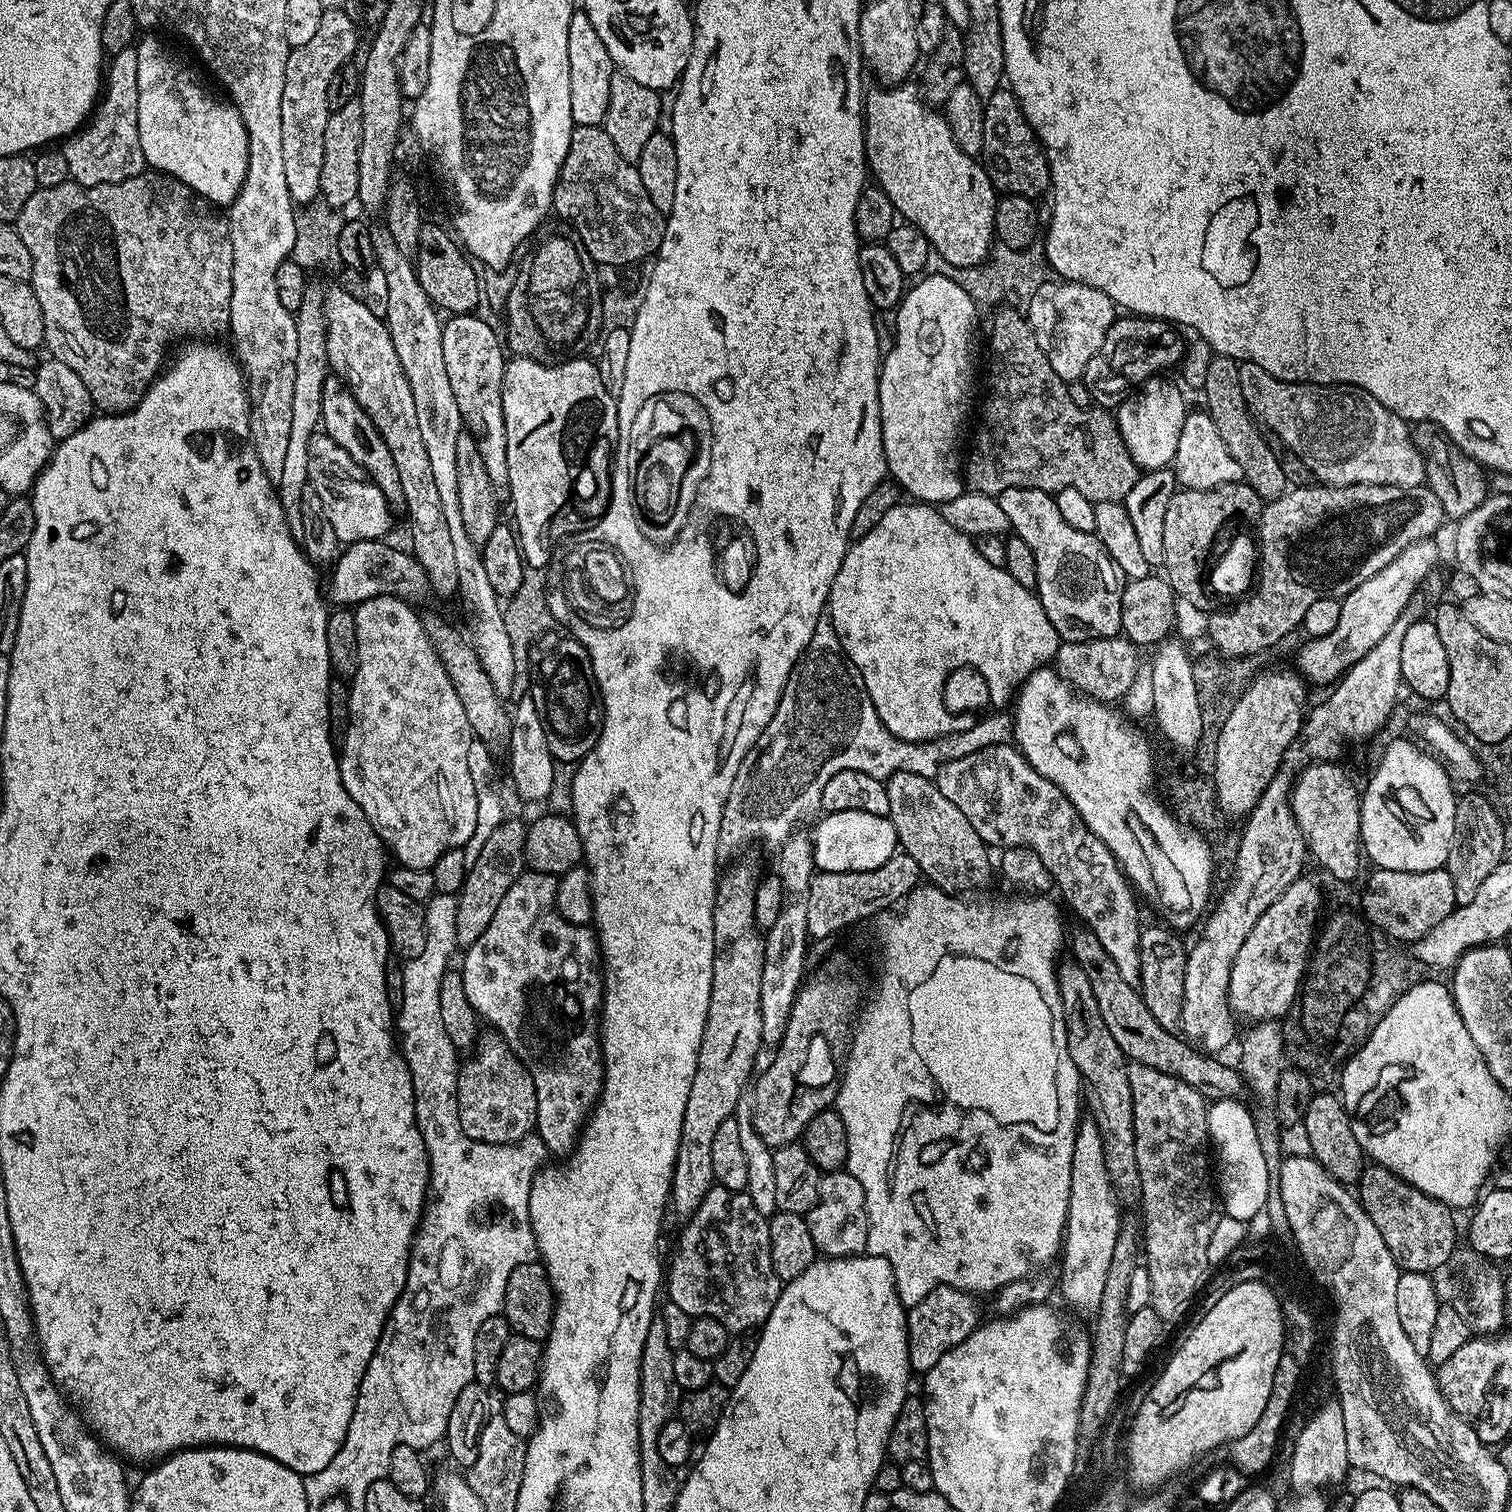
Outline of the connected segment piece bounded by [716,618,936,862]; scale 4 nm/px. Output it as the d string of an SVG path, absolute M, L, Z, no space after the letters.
M822 618L814 630L814 638L810 638L806 650L796 661L796 667L788 675L774 718L770 718L758 742L746 754L742 766L738 766L734 786L730 786L730 798L722 810L717 857L721 861L735 861L739 857L736 855L746 851L751 844L769 844L773 850L779 849L797 831L796 823L807 812L820 808L826 782L830 782L830 778L842 770L858 770L882 781L899 770L935 777L936 764L932 764L932 752L904 748L906 743L907 740L899 740L890 734L890 730L880 721L878 710L874 708L874 702L864 684L864 676L849 662L848 655L842 650L842 642L831 619Z

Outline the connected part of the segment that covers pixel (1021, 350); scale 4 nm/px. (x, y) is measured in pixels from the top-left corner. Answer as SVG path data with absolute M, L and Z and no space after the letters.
M1000 306L994 312L992 337L988 340L988 348L992 351L992 373L988 376L992 397L984 404L976 445L966 452L966 463L962 468L965 485L973 492L994 497L1011 488L1037 488L1053 494L1064 488L1077 488L1095 503L1123 501L1124 496L1134 490L1134 482L1138 482L1142 469L1130 456L1130 450L1126 450L1113 413L1103 412L1100 406L1089 409L1074 406L1066 381L1054 374L1050 358L1042 354L1027 315L1016 308L1019 307Z

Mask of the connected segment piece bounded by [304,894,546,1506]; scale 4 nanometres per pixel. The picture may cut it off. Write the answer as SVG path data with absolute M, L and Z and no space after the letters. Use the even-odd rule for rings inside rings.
M433 895L427 901L424 917L426 946L418 958L403 965L403 1003L395 1017L394 1028L402 1041L404 1061L408 1063L416 1091L416 1125L428 1151L430 1199L420 1218L416 1237L412 1240L406 1286L384 1324L378 1346L366 1366L366 1374L362 1374L354 1418L350 1418L350 1430L346 1430L342 1450L334 1454L334 1462L330 1462L326 1470L304 1477L304 1489L308 1503L312 1506L339 1495L353 1506L363 1505L368 1487L375 1480L387 1477L394 1446L405 1444L411 1448L427 1450L431 1444L439 1445L443 1441L444 1431L450 1422L450 1410L454 1410L458 1394L462 1394L465 1386L474 1380L474 1338L478 1334L478 1326L482 1326L486 1318L501 1315L510 1274L514 1274L518 1265L531 1264L538 1256L528 1207L532 1180L545 1163L544 1143L540 1135L529 1134L512 1151L500 1146L478 1144L464 1135L458 1114L461 1065L458 1060L456 1064L458 1051L442 1026L439 1006L442 978L453 963L452 955L458 951L456 896ZM479 1204L501 1204L504 1213L500 1221L497 1224L483 1224L476 1217Z

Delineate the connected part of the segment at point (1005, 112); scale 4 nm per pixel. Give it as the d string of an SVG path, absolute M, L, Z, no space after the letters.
M1001 86L990 94L990 98L983 101L984 125L982 126L982 148L980 156L992 185L996 187L997 193L1010 196L1026 196L1037 198L1049 191L1052 187L1052 175L1048 159L1044 153L1044 147L1040 145L1039 138L1034 134L1030 122L1026 122L1026 114L1022 114L1022 106L1011 88Z

